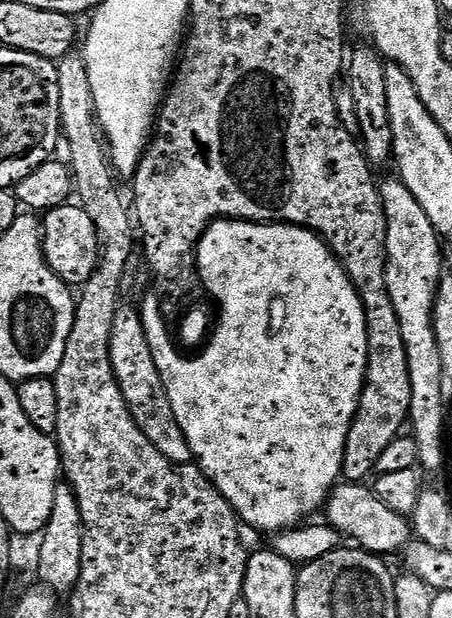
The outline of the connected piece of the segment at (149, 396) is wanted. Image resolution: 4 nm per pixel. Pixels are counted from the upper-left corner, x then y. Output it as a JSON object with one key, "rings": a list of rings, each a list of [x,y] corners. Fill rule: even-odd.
{"rings":[[[118,308],[111,333],[111,361],[117,376],[117,385],[125,395],[135,423],[155,443],[155,447],[173,465],[188,465],[194,460],[191,447],[175,419],[175,411],[171,407],[171,399],[164,389],[159,367],[155,367],[155,359],[151,347],[147,343],[147,331],[143,327],[143,319],[136,308]]]}

